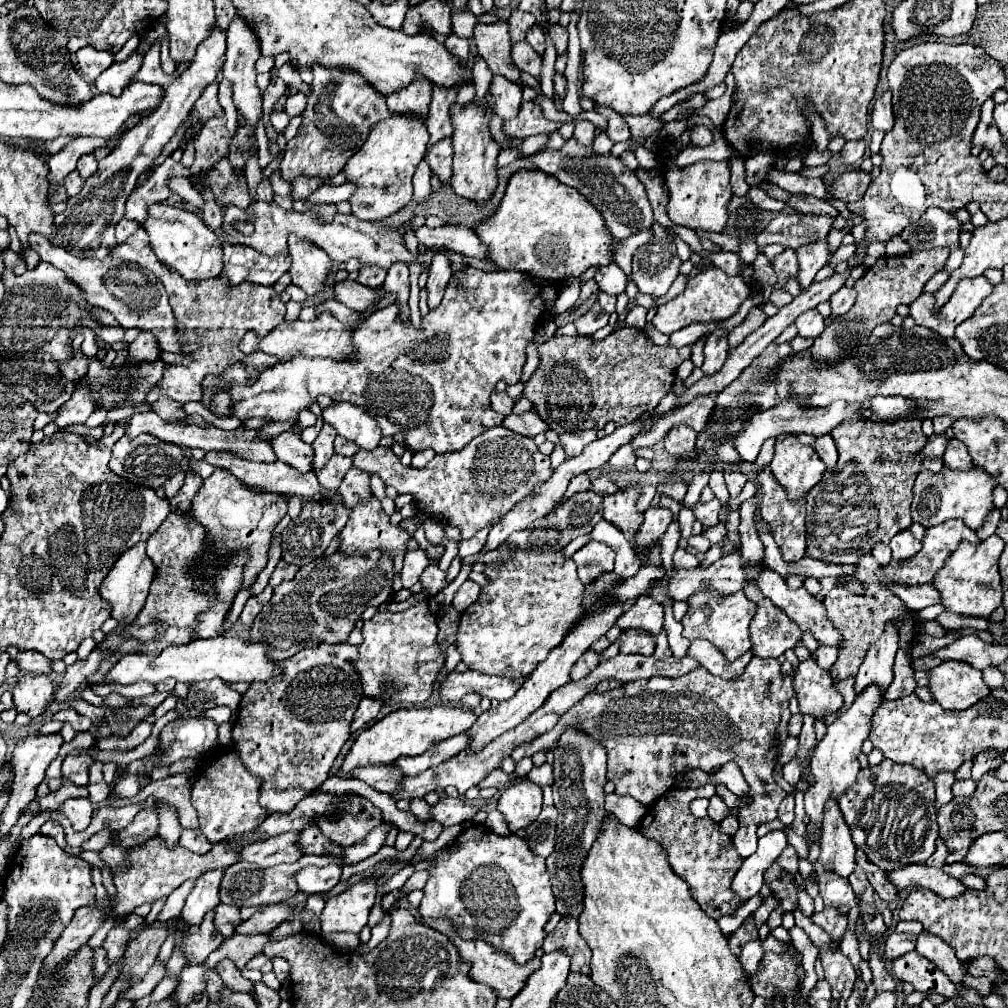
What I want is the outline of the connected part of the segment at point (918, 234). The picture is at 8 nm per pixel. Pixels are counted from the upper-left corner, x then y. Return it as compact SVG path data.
M931 207L925 215L911 223L899 237L909 243L911 249L935 249L959 245L959 221L939 207Z

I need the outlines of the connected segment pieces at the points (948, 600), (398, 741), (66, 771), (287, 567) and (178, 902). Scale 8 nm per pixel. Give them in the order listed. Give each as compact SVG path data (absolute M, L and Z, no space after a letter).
M991 535L977 545L963 541L957 547L957 551L949 555L947 563L933 577L933 587L941 593L941 605L947 611L953 611L965 617L987 619L1001 605L1003 591L1001 591L1001 577L999 577L997 561L999 561L1003 547L1005 547L1003 539L997 535Z
M433 705L433 707L413 707L413 709L399 709L389 715L385 715L381 721L365 729L353 743L349 755L343 761L341 771L351 773L359 765L367 763L383 763L389 765L401 755L421 755L421 753L409 753L409 751L427 751L433 745L437 745L443 739L449 739L453 735L465 733L473 727L477 721L477 713L465 707L453 707L453 705Z
M91 747L91 749L85 749L77 757L65 757L63 769L61 769L63 771L63 781L71 781L71 783L83 785L83 787L87 785L87 769L93 763L93 759L87 751L97 751L97 749Z
M281 559L281 561L279 561L279 565L275 567L273 575L271 575L269 585L271 585L271 587L277 587L277 585L279 585L279 583L283 583L283 581L291 581L291 579L295 579L297 571L299 571L299 567L297 567L297 565L285 563L285 561Z
M187 880L175 889L175 891L167 897L165 905L157 916L156 921L164 922L177 919L194 884L195 880Z

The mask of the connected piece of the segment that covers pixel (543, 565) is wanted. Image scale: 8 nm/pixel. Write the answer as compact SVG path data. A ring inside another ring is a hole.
M513 541L501 543L505 547L503 555L495 559L493 563L487 563L485 577L487 583L481 587L479 599L469 607L469 611L463 613L459 633L457 633L457 649L463 655L463 661L469 669L487 673L487 675L499 675L507 679L517 679L521 675L529 675L535 671L535 667L545 661L547 653L559 645L563 635L579 623L585 615L583 597L585 597L585 585L577 577L577 567L571 557L565 557L561 551L549 555L549 553L535 553L525 551Z

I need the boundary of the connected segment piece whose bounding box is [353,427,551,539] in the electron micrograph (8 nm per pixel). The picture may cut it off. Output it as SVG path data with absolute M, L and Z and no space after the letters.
M491 427L475 437L465 449L455 453L435 455L425 469L403 467L399 457L385 447L359 451L353 457L353 467L367 473L377 473L383 483L393 485L399 493L411 493L413 503L429 517L445 517L461 529L463 539L471 539L489 523L499 523L515 503L527 497L535 485L551 477L549 457L543 455L533 439L517 435L505 427Z

